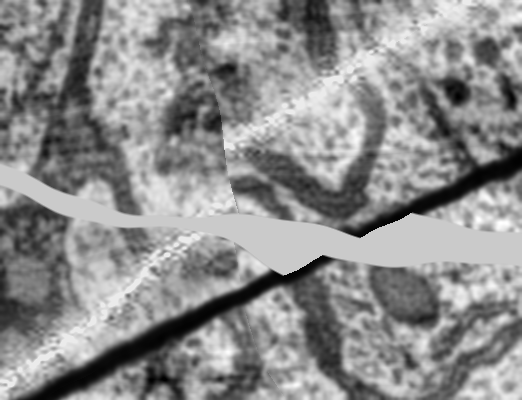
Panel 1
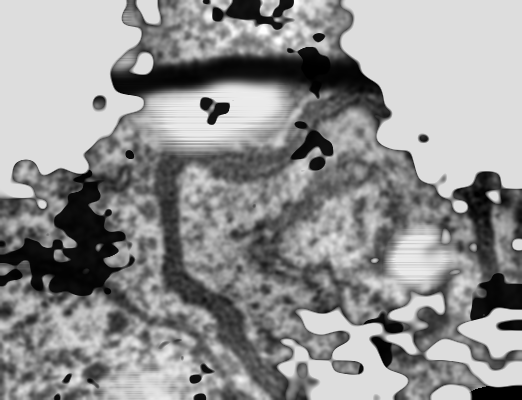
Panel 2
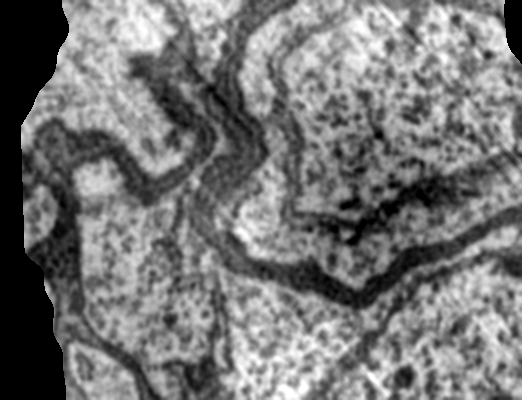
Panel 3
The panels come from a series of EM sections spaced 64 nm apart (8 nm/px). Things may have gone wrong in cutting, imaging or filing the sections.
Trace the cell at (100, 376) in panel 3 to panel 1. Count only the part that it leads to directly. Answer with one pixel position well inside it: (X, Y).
(494, 387)

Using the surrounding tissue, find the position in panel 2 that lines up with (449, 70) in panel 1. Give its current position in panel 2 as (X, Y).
(125, 336)

